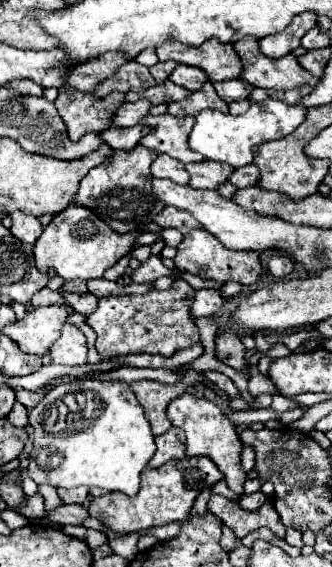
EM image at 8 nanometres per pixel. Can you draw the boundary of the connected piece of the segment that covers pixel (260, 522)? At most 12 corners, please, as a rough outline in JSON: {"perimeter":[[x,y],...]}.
{"perimeter":[[210,496],[208,508],[244,538],[258,528],[270,528],[284,538],[270,500],[260,510],[246,512],[236,500]]}

